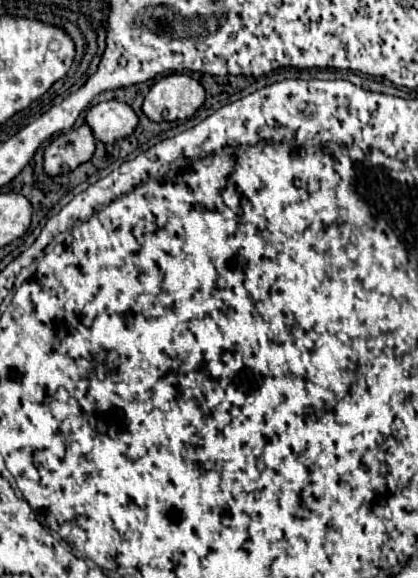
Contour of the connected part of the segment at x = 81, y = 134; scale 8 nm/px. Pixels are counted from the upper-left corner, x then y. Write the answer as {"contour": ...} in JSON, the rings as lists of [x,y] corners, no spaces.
{"contour":[[[88,124],[64,132],[54,138],[44,150],[44,172],[48,176],[58,176],[62,172],[60,164],[68,164],[70,170],[74,170],[92,158],[94,148],[96,140]]]}

